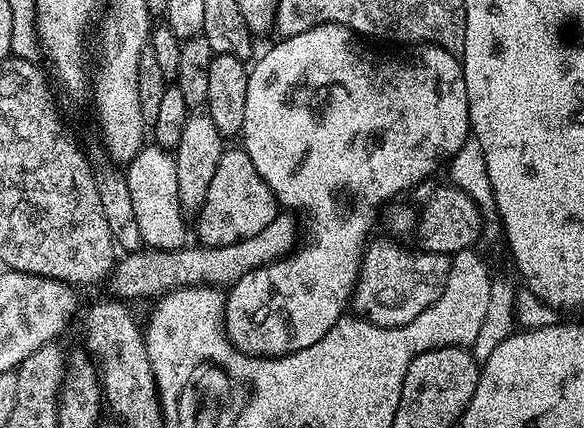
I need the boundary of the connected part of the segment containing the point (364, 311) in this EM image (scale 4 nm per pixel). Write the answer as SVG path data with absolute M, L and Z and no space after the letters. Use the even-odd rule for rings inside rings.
M373 244L362 254L362 265L352 295L353 315L385 328L404 326L412 322L416 314L424 314L424 310L440 298L450 273L450 256L421 250L405 252L402 248Z

